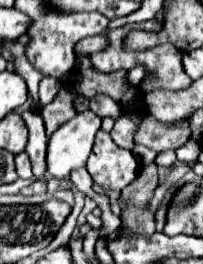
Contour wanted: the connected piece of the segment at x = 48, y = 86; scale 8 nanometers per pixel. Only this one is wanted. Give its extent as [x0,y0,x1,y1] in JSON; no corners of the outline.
[39,78,61,106]

